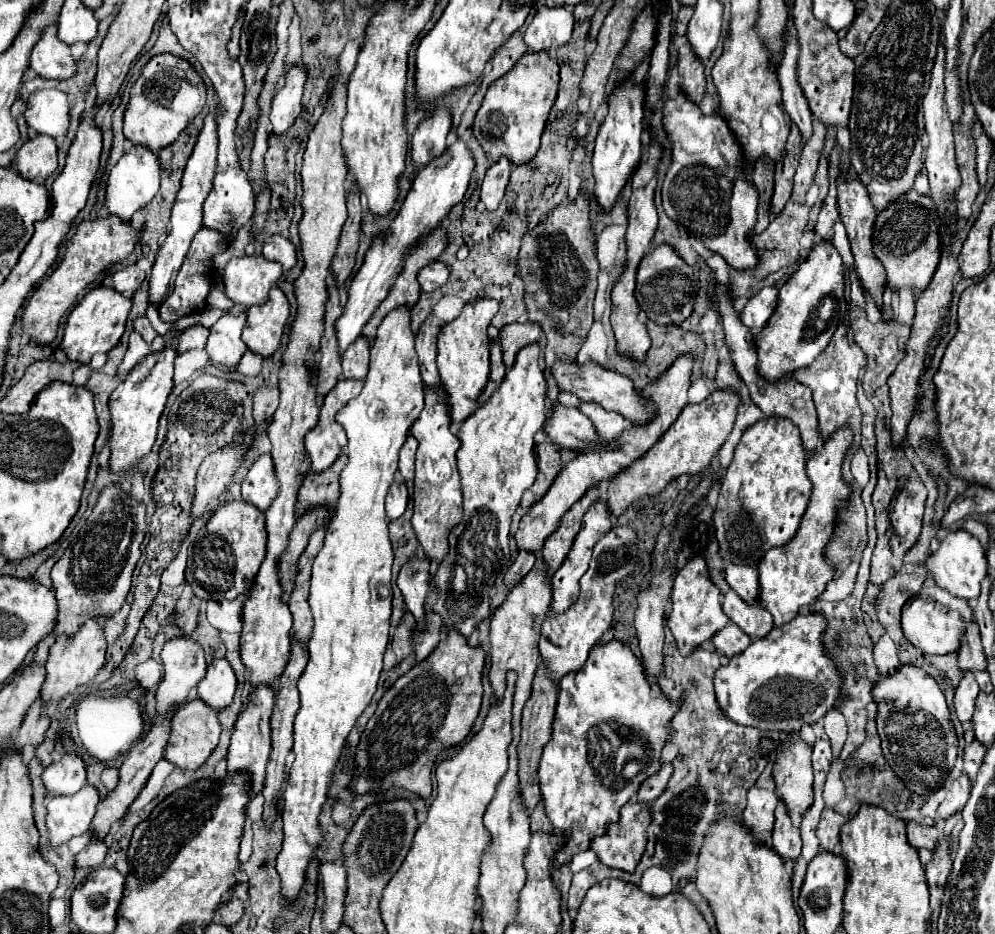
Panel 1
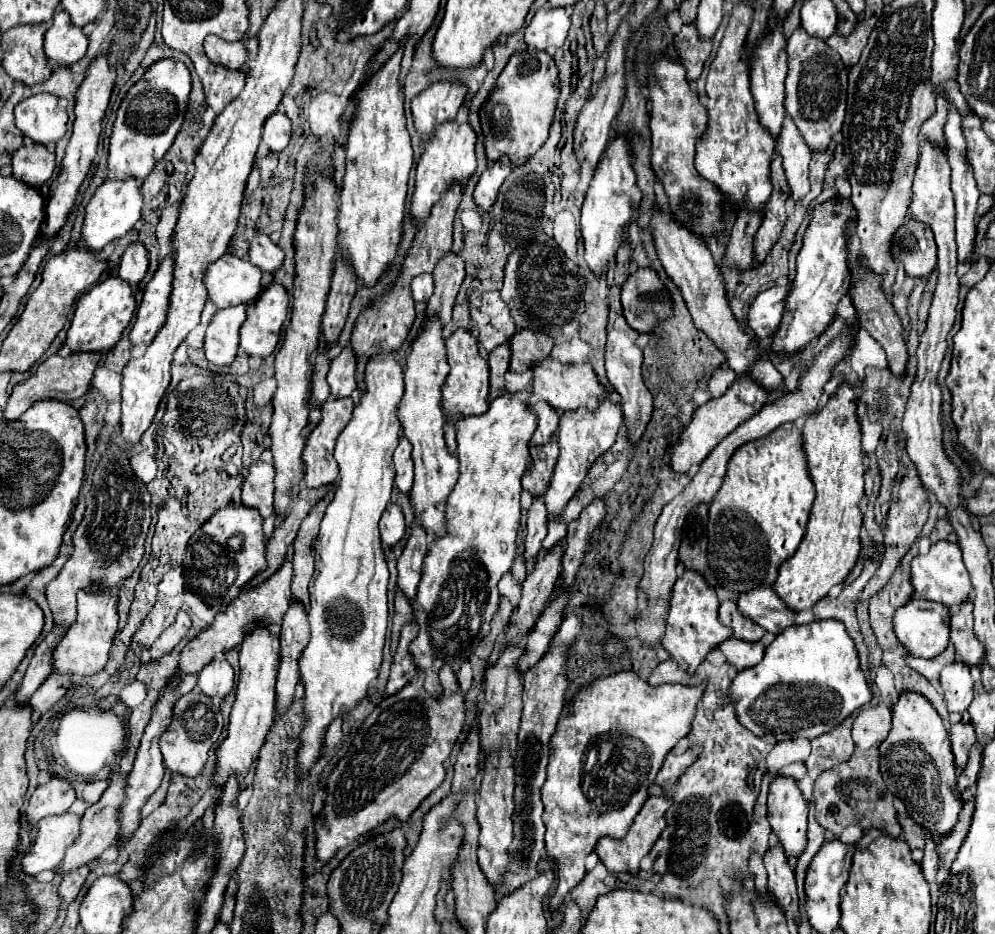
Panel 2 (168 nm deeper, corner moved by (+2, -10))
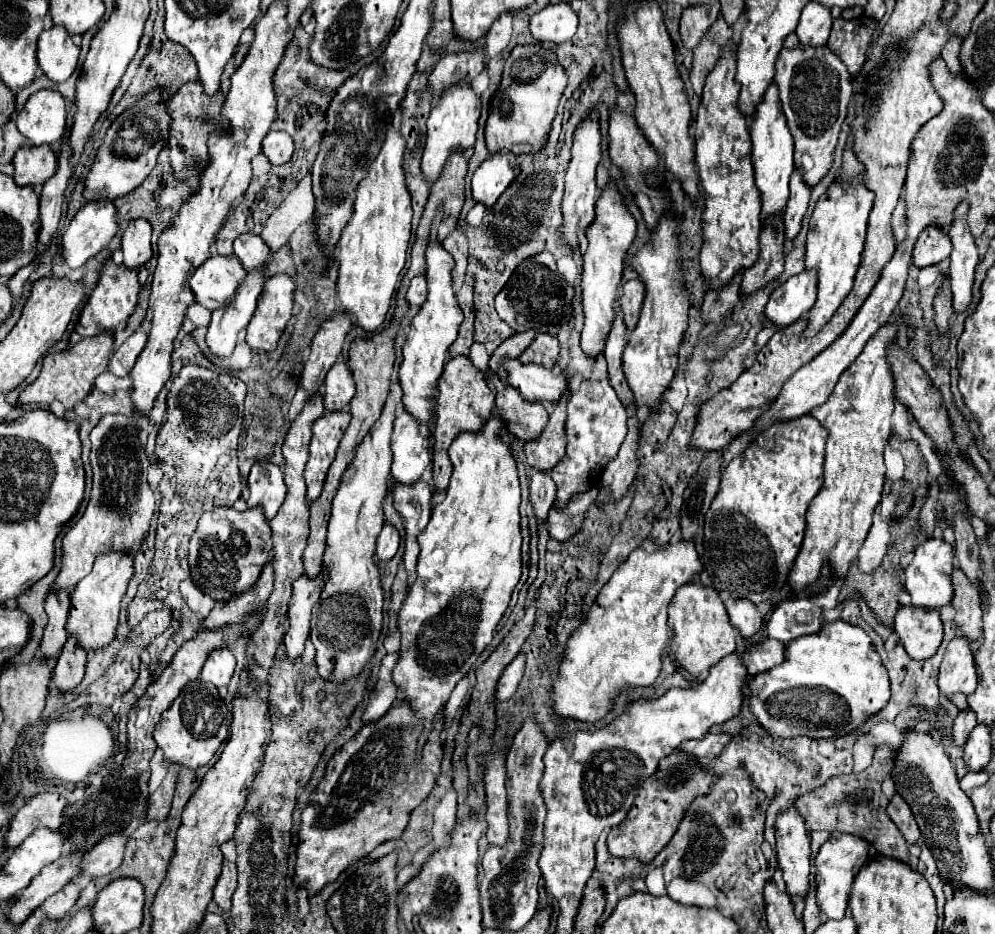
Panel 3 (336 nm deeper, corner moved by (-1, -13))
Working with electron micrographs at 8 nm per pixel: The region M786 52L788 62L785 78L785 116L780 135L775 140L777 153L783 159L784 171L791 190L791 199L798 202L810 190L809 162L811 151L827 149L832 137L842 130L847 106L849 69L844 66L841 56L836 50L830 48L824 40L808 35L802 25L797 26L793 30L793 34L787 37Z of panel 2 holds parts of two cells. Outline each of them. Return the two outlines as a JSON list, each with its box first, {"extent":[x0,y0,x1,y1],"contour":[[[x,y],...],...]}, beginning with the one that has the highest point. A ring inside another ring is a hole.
[{"extent":[785,25,849,151],"contour":[[[799,25],[793,34],[787,37],[786,52],[788,55],[787,76],[785,78],[785,113],[790,114],[794,125],[800,130],[804,141],[810,151],[824,151],[829,147],[832,137],[841,132],[845,120],[847,106],[847,86],[849,82],[849,69],[847,69],[840,54],[828,46],[824,40],[808,35],[806,29]]]},{"extent":[775,113,810,202],"contour":[[[785,113],[780,135],[775,140],[777,153],[783,159],[784,171],[791,190],[791,199],[798,202],[810,190],[810,147],[804,141],[800,130],[794,125],[794,121],[788,113]]]}]

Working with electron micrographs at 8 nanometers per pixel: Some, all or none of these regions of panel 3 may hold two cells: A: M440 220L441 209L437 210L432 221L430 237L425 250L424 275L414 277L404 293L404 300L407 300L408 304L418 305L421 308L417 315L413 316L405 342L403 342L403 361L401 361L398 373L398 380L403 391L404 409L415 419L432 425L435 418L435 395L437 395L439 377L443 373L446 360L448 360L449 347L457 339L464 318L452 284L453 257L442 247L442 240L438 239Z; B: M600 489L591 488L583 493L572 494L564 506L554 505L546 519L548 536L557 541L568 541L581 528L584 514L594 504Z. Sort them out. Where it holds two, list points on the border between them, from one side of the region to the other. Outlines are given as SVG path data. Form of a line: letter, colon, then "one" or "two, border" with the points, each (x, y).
A: two, border (424, 275), (426, 296), (421, 305)
B: one

